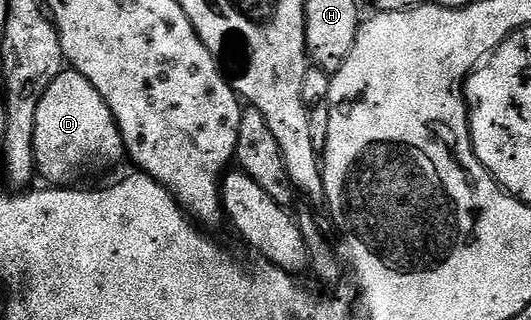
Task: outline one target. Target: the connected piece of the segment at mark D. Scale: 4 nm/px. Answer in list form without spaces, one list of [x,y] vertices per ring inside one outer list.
[[[63,71],[45,88],[43,99],[39,99],[39,111],[35,111],[35,143],[33,154],[37,164],[36,172],[42,182],[53,187],[69,187],[74,184],[76,177],[84,173],[97,173],[100,169],[109,169],[117,165],[126,156],[125,144],[117,121],[111,115],[111,107],[103,103],[103,95],[83,79],[83,75],[72,71]]]

